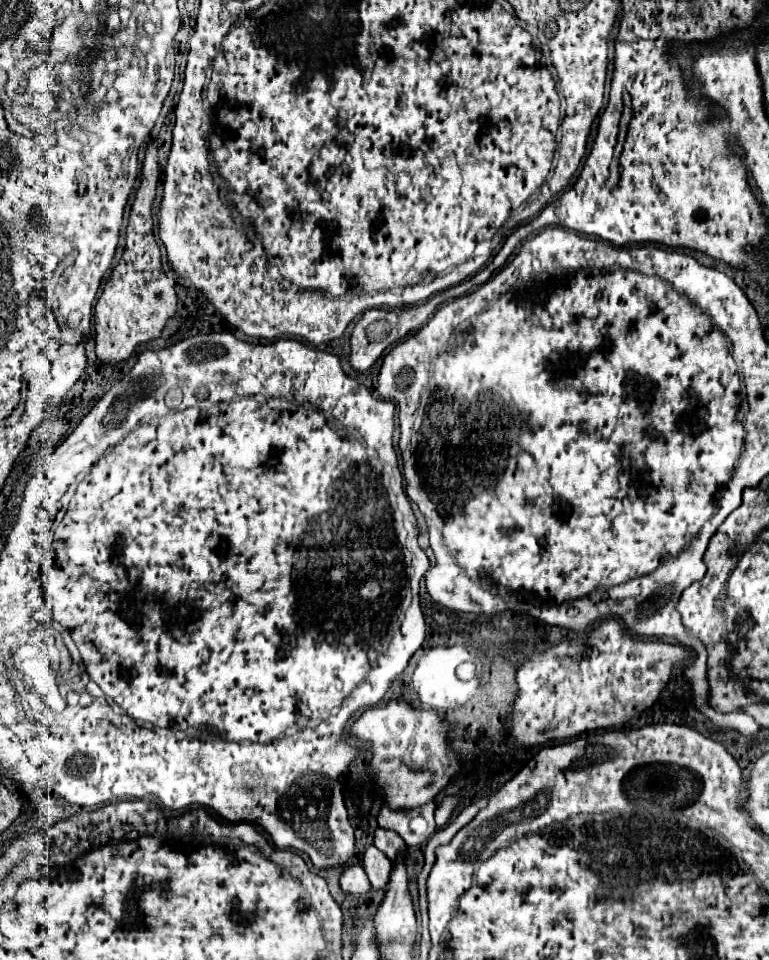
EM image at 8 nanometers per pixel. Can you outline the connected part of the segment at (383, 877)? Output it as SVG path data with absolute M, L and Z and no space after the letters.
M374 845L366 849L366 853L364 853L364 871L370 879L370 885L376 891L386 889L386 885L390 881L392 867L394 867L394 863L382 851L378 851Z

